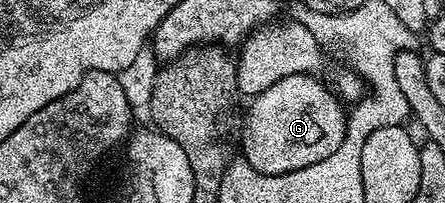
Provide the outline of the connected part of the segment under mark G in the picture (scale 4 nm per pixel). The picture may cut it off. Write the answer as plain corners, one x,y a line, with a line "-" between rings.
306,74
281,78
250,101
251,109
248,112
246,109
241,124
241,156
249,166
253,166
253,170
270,176
301,170
305,166
313,166
313,162
321,162
321,158
329,158
329,154
341,146
347,133
344,105
340,97
331,88
327,89
317,77

